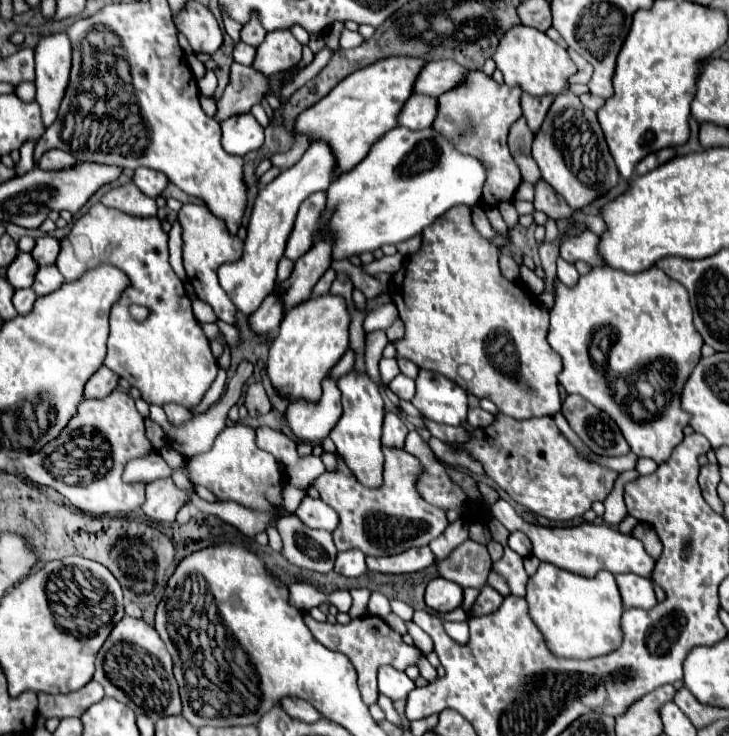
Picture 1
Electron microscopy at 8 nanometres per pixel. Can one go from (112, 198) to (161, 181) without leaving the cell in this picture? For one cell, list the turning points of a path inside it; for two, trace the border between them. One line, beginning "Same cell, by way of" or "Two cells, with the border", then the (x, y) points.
Two cells, with the border (129, 180), (134, 182), (134, 185), (144, 195), (156, 200)

